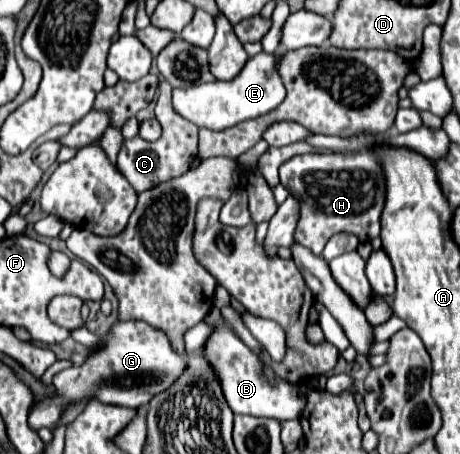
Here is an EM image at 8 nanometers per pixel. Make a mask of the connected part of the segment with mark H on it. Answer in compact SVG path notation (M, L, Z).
M367 153L359 155L295 155L279 167L281 183L301 203L301 217L295 229L295 241L315 255L321 255L331 235L347 231L359 237L359 241L371 241L379 237L379 213L383 209L383 173L375 157Z

